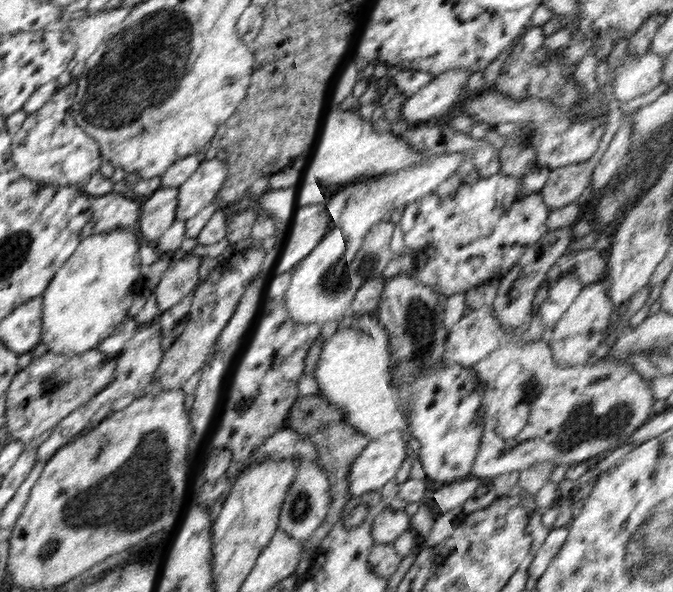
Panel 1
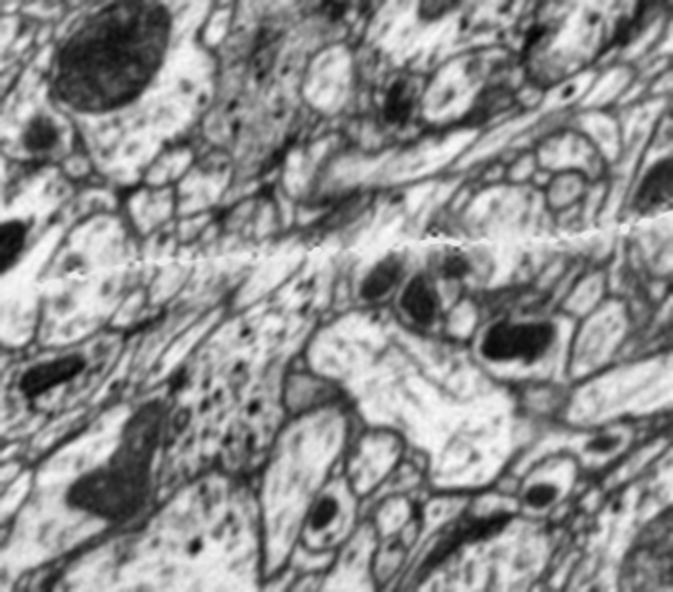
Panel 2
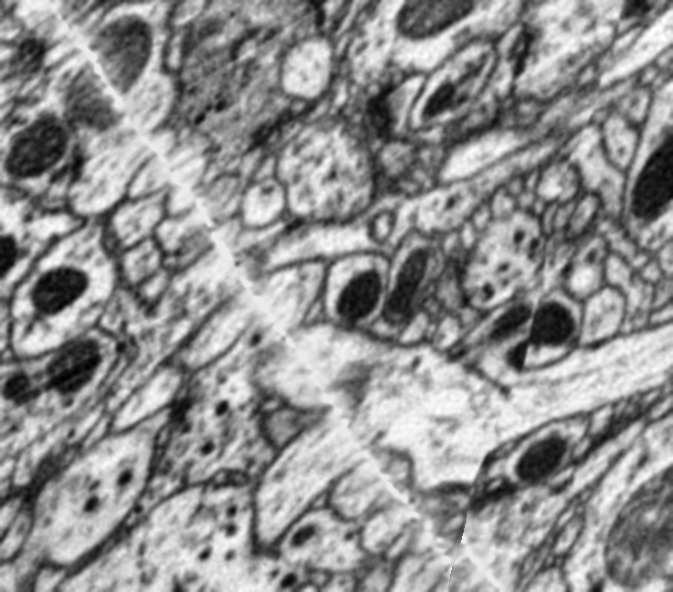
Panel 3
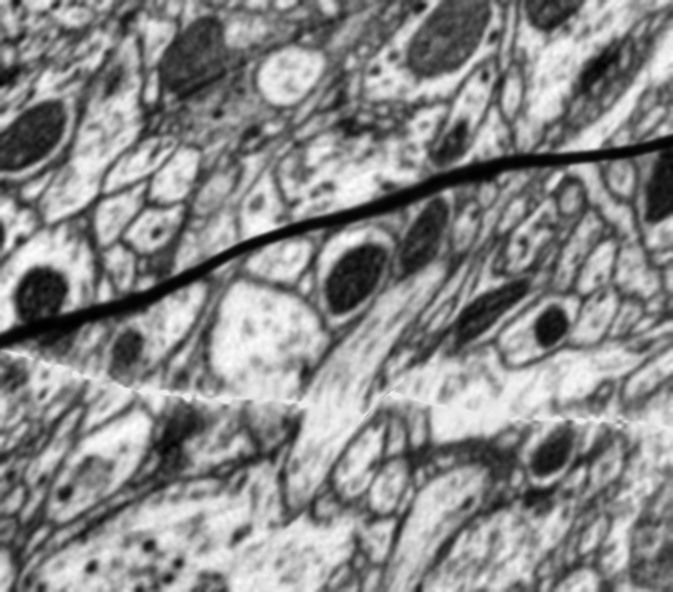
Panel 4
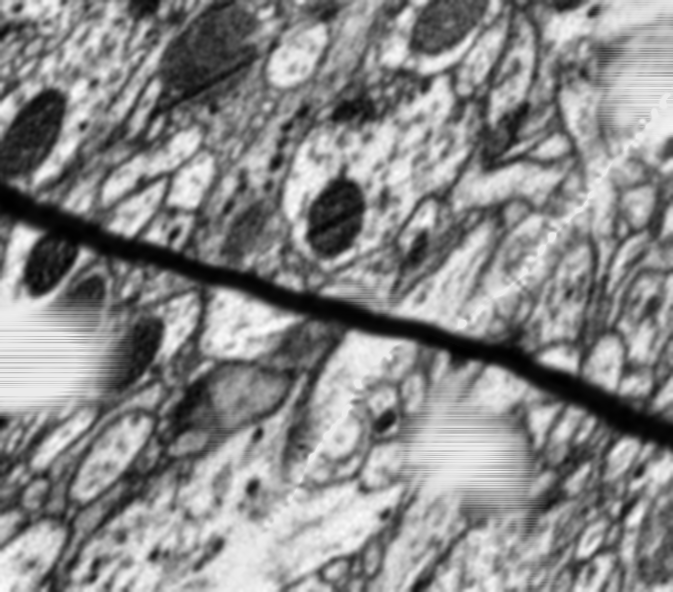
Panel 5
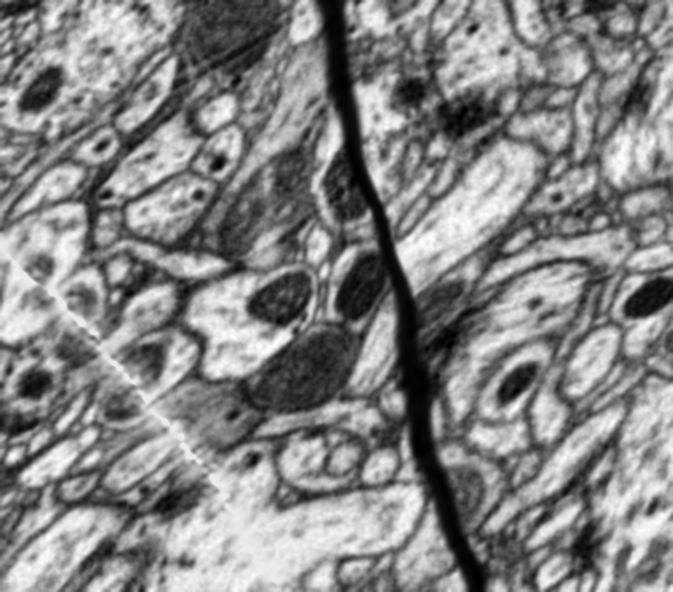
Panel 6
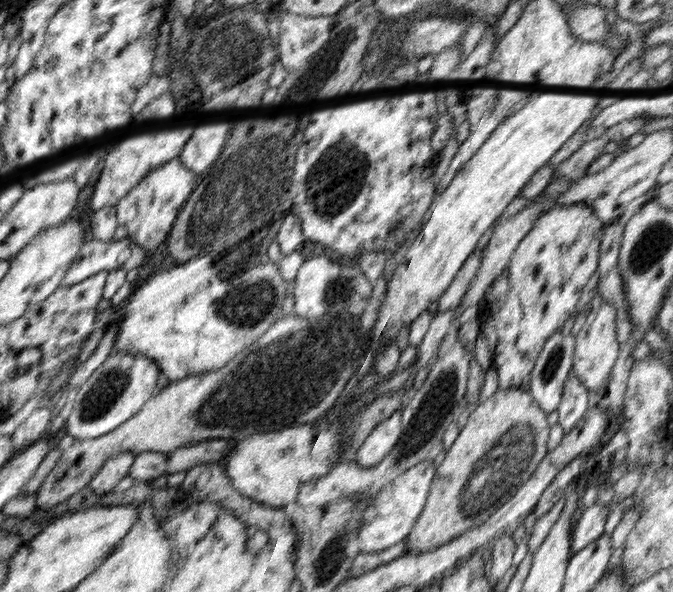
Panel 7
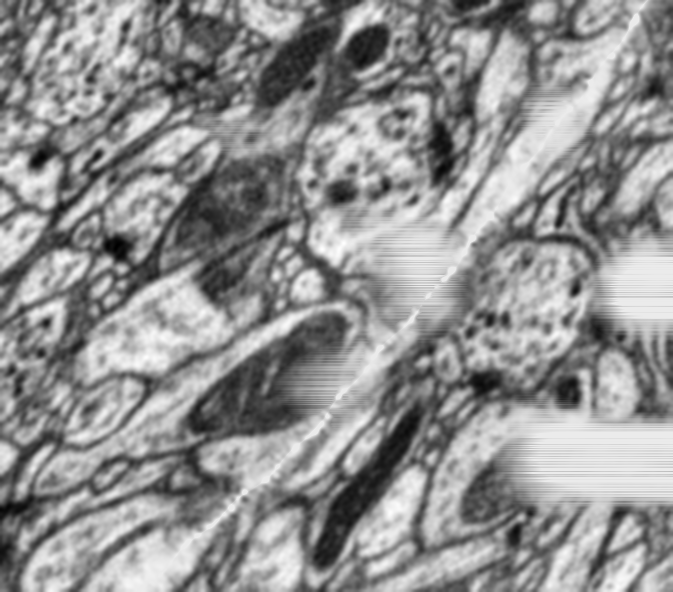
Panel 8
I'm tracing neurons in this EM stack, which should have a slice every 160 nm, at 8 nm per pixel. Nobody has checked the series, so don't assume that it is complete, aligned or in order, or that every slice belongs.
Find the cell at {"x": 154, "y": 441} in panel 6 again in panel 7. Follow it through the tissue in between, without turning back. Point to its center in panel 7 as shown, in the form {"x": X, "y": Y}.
{"x": 107, "y": 479}

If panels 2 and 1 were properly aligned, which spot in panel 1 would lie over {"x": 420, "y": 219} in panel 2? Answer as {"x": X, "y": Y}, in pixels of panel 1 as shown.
{"x": 418, "y": 206}

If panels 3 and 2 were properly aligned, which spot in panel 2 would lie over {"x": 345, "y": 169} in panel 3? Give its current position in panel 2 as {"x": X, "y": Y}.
{"x": 351, "y": 168}

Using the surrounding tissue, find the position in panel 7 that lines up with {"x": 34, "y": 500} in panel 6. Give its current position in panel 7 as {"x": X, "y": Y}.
{"x": 10, "y": 513}

